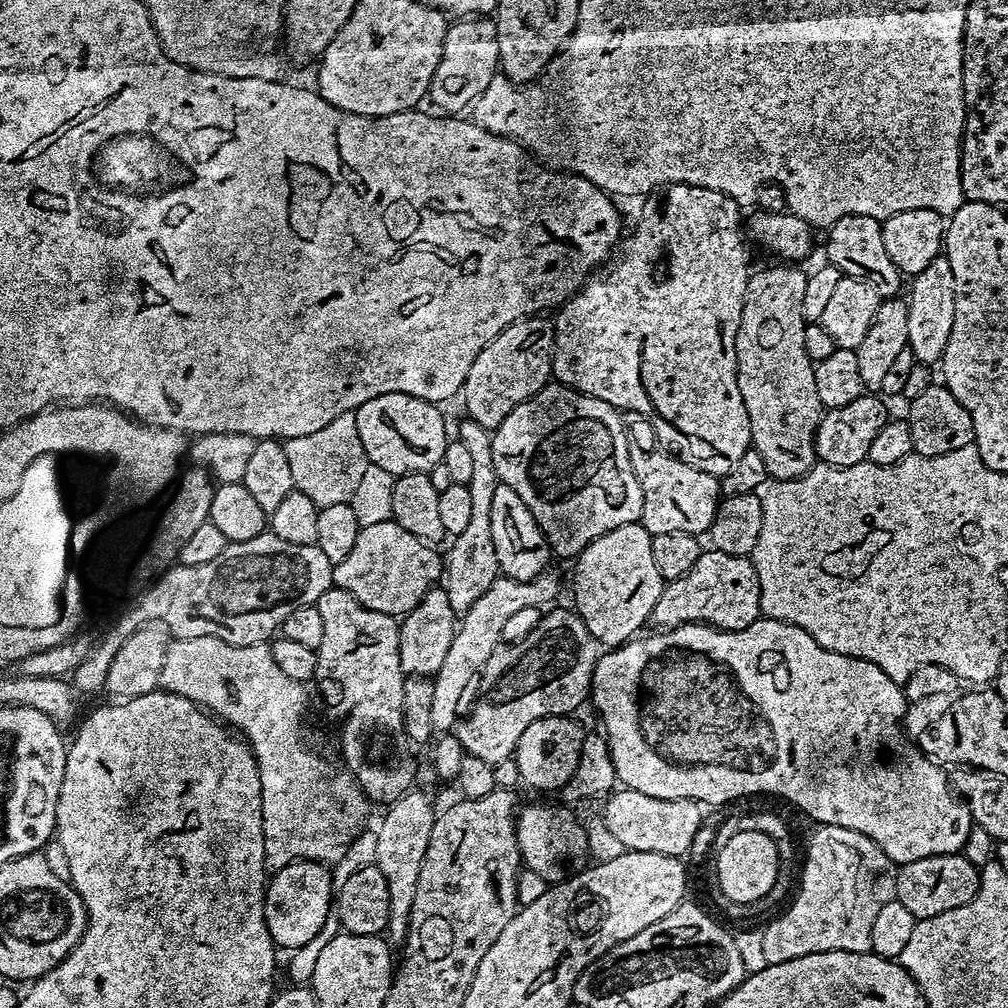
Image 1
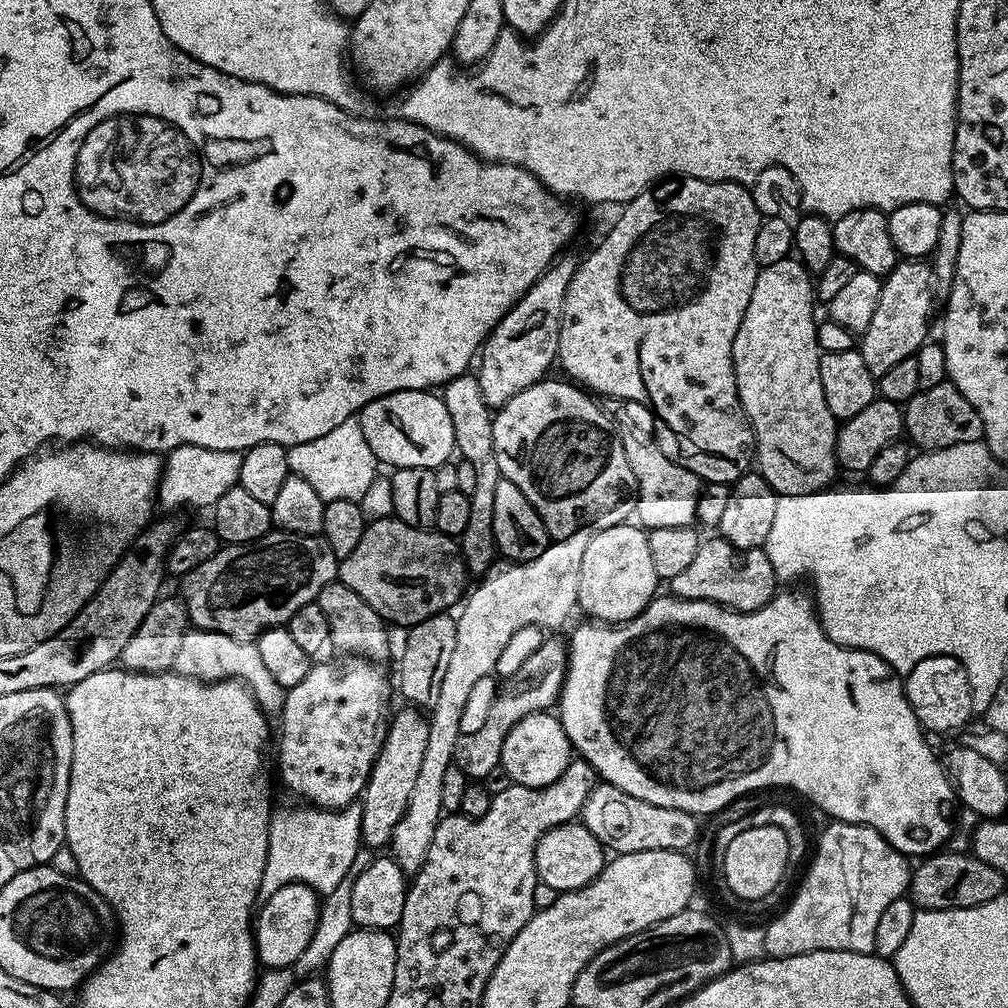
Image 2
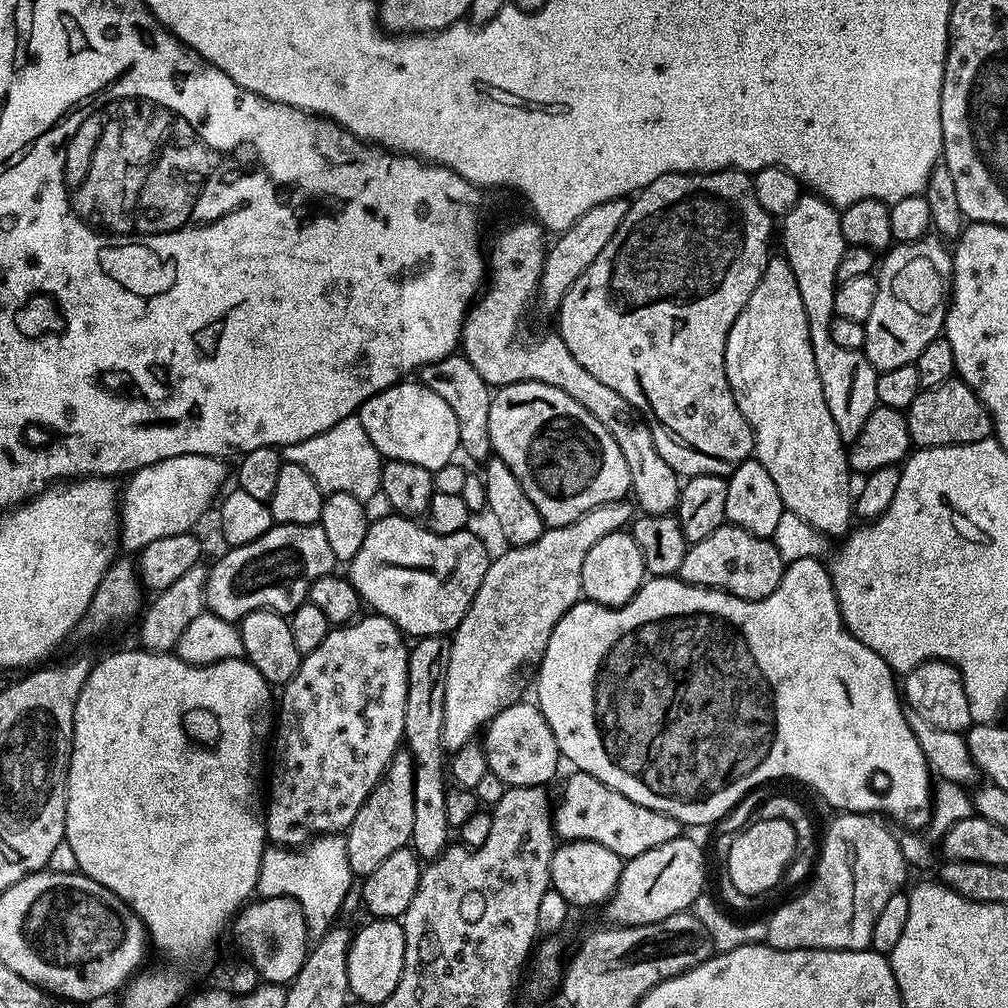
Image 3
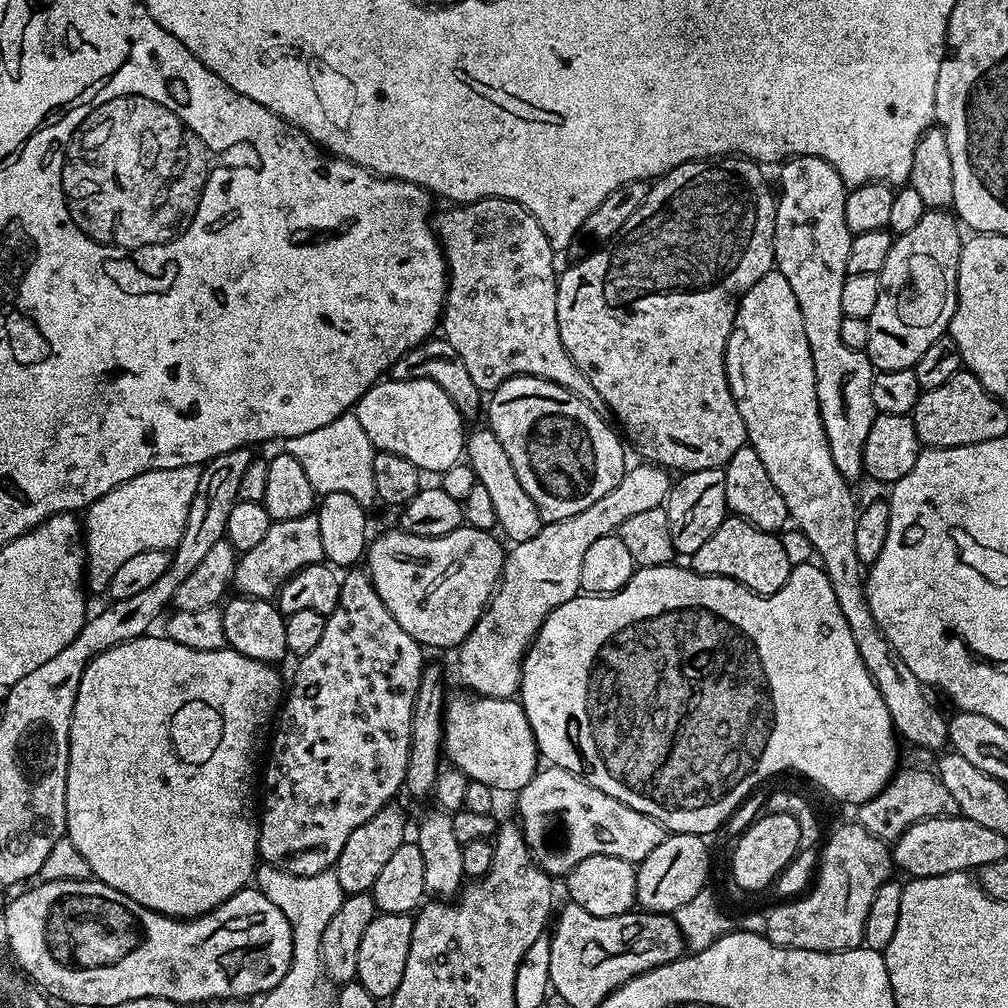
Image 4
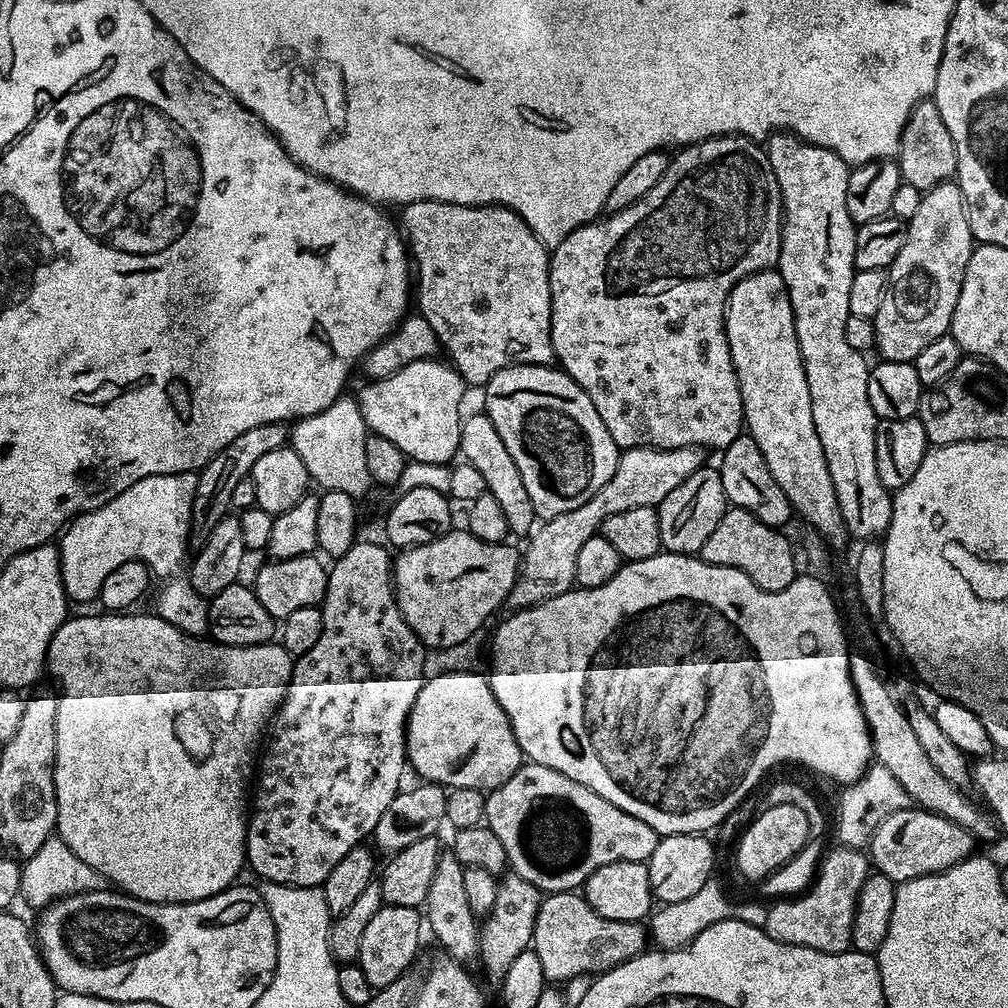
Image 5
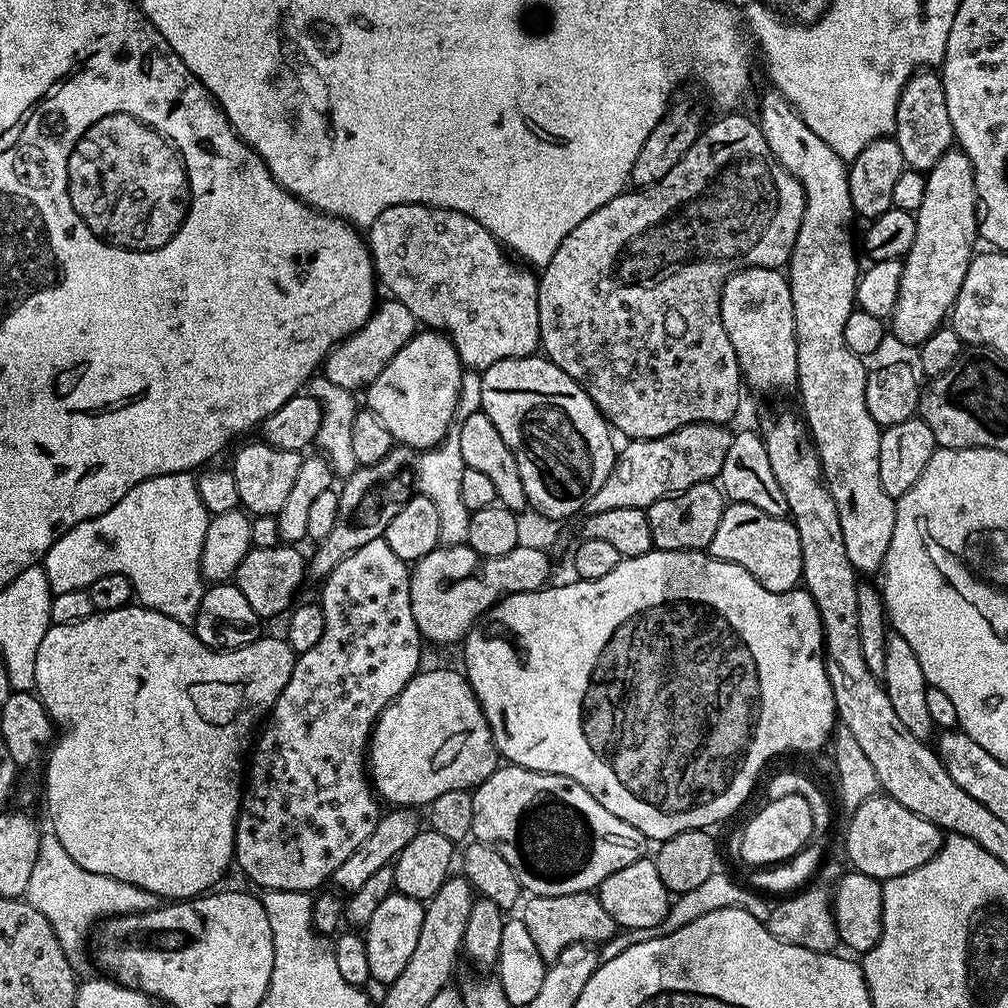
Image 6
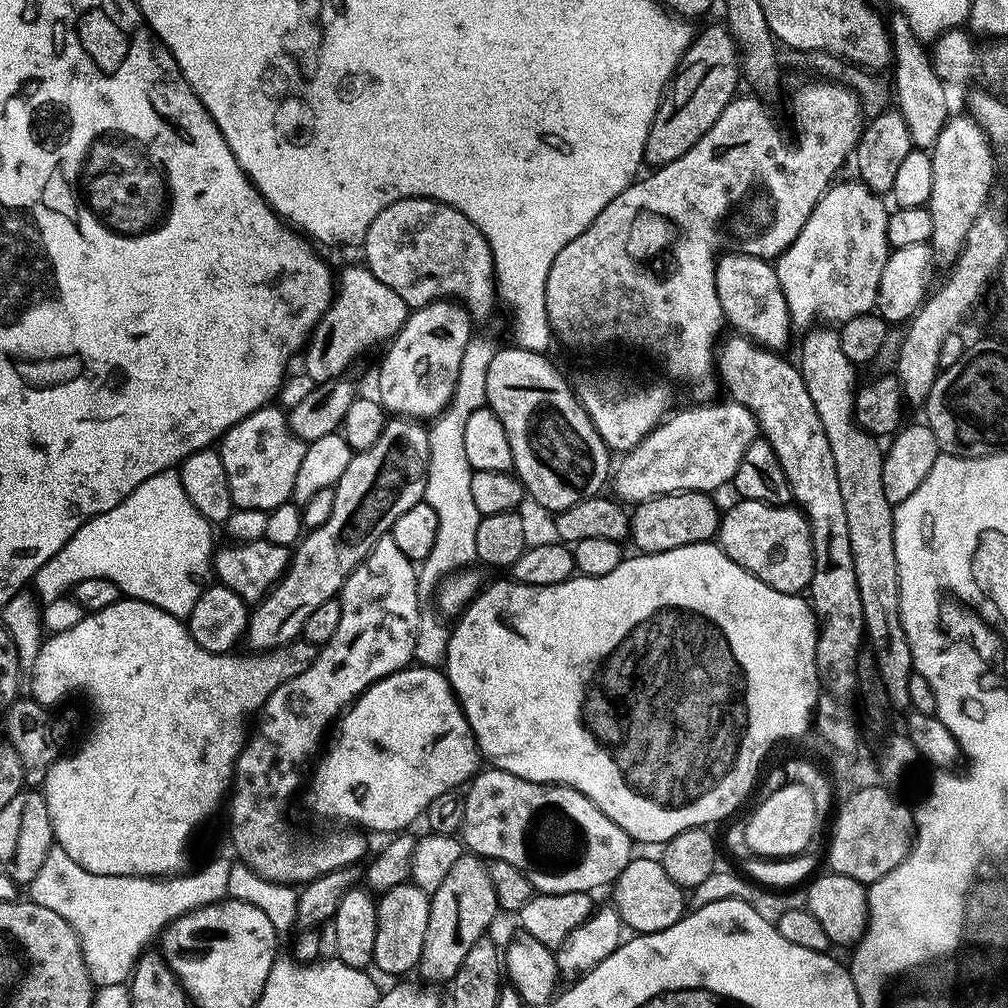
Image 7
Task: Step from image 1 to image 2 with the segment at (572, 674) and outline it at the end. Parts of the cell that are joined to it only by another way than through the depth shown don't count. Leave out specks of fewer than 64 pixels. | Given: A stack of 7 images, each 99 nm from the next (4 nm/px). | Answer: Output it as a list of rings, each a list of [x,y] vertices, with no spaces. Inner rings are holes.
[[[562,639],[544,640],[520,665],[516,673],[500,688],[500,693],[492,700],[484,721],[473,732],[465,731],[456,743],[454,764],[461,768],[468,778],[473,781],[483,781],[484,776],[494,766],[500,764],[502,742],[506,742],[506,734],[514,730],[522,718],[535,712],[551,709],[559,701],[560,691],[568,673],[568,645]]]

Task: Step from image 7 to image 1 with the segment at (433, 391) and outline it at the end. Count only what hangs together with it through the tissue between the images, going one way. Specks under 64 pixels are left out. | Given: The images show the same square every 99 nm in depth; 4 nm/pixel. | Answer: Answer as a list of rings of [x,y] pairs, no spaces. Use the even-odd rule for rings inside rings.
[[[382,394],[378,398],[370,398],[370,402],[362,402],[362,406],[356,409],[355,413],[362,446],[368,455],[368,463],[382,466],[382,470],[393,474],[429,473],[434,464],[441,463],[450,439],[447,426],[440,424],[444,418],[440,410],[428,400],[414,400],[406,394]]]

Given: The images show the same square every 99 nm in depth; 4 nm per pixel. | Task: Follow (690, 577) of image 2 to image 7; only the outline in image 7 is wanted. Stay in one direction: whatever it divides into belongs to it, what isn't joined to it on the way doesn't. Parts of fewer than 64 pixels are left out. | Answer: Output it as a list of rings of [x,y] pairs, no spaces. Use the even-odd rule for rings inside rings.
[[[743,498],[737,499],[735,502],[737,504],[729,512],[725,511],[720,518],[718,543],[721,550],[735,564],[742,566],[742,570],[746,570],[750,574],[754,574],[754,578],[766,582],[766,586],[770,586],[779,592],[803,593],[811,585],[814,574],[812,535],[804,513],[795,506],[767,504],[766,502],[754,502]]]

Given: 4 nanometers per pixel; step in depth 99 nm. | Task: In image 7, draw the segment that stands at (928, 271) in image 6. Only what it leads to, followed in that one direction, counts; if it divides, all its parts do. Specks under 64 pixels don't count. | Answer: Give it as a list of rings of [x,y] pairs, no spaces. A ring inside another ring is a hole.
[[[949,115],[946,126],[942,126],[937,141],[931,146],[930,155],[934,166],[934,190],[926,205],[932,219],[932,255],[945,266],[951,265],[962,250],[974,218],[984,209],[993,195],[992,179],[996,176],[994,149],[988,142],[988,135],[982,131],[971,115]]]

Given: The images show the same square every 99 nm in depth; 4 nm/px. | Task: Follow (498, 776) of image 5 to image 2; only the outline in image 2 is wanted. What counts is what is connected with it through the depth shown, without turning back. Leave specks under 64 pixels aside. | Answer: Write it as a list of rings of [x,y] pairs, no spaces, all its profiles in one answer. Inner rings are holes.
[[[545,710],[522,718],[522,722],[518,722],[514,730],[506,734],[506,742],[502,742],[500,765],[506,768],[513,782],[531,788],[541,788],[550,786],[550,782],[554,782],[568,769],[573,759],[574,749],[568,741],[559,715]]]

